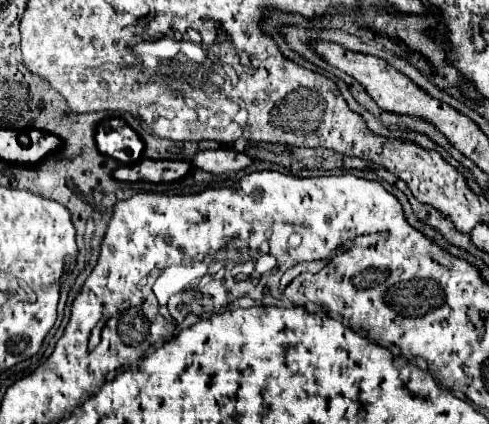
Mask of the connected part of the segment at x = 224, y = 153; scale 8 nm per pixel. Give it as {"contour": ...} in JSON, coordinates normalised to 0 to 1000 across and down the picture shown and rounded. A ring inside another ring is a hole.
{"contour":[[[409,354],[389,373],[389,387],[405,401],[421,401],[429,410],[470,410],[499,401],[511,392],[511,373],[503,363],[479,358],[479,354]]]}

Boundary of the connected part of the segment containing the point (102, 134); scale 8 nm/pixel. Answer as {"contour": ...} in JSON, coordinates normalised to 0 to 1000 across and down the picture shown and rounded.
{"contour":[[[221,278],[204,288],[192,330],[209,363],[229,368],[254,392],[270,392],[270,382],[282,382],[294,358],[286,321],[249,278]]]}

